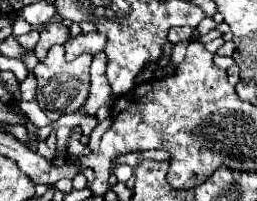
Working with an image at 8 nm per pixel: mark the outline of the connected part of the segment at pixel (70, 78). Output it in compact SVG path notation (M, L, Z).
M55 46L47 52L47 58L33 68L33 74L37 78L37 104L49 116L49 120L57 120L63 114L73 114L85 102L91 88L89 80L91 60L93 60L91 54L81 54L73 62L67 62L63 46Z

